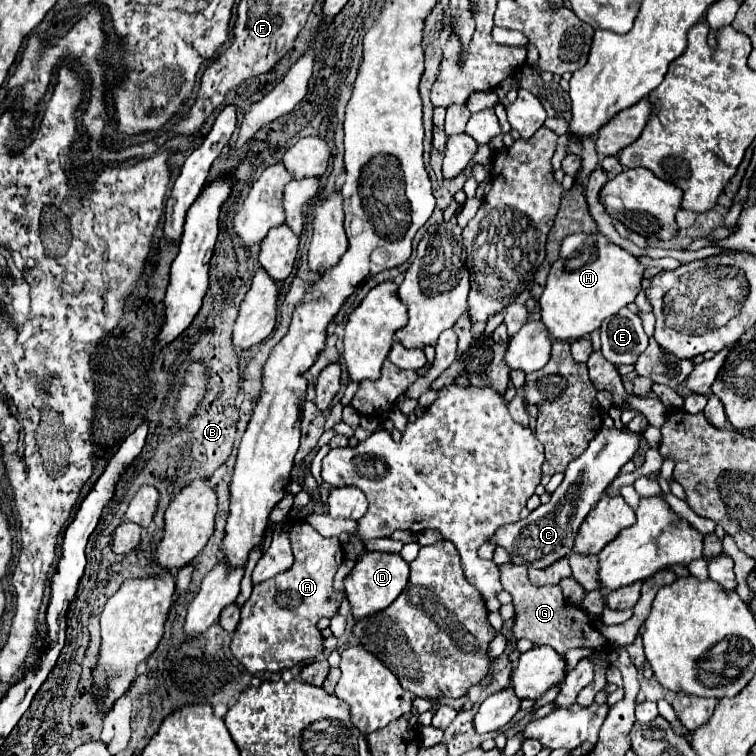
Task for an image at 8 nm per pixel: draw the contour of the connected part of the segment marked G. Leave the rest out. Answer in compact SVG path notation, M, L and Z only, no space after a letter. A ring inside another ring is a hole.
M511 562L497 566L499 568L499 580L503 584L503 590L507 590L513 596L513 606L515 606L515 622L513 622L513 636L515 640L527 638L531 640L535 646L551 646L557 654L565 656L567 650L571 648L587 648L591 650L591 654L587 656L593 664L595 664L595 680L593 684L585 686L583 692L579 692L577 704L581 706L589 706L595 700L595 694L599 690L605 688L607 678L605 678L605 668L597 666L597 658L603 656L609 662L609 654L611 654L611 644L607 638L603 638L589 622L589 618L585 616L585 612L573 604L569 604L563 596L561 586L533 586L531 582L527 582L527 570L523 570L523 566L515 566Z

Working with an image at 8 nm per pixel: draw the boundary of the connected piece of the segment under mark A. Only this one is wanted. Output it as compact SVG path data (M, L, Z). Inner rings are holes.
M293 520L291 522L291 548L293 548L293 556L295 556L291 570L255 584L249 600L241 606L241 622L233 634L231 652L253 674L263 672L263 670L281 672L281 670L289 670L301 662L315 660L323 652L323 640L325 640L321 630L317 628L317 622L323 616L333 616L341 604L339 596L333 592L333 576L345 558L339 538L335 538L335 536L325 538L313 526L309 526L305 520Z

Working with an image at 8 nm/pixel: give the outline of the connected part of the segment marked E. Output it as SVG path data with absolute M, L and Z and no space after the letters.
M621 308L615 316L603 320L601 352L611 364L635 364L645 348L647 334L641 326L641 318L629 308Z

